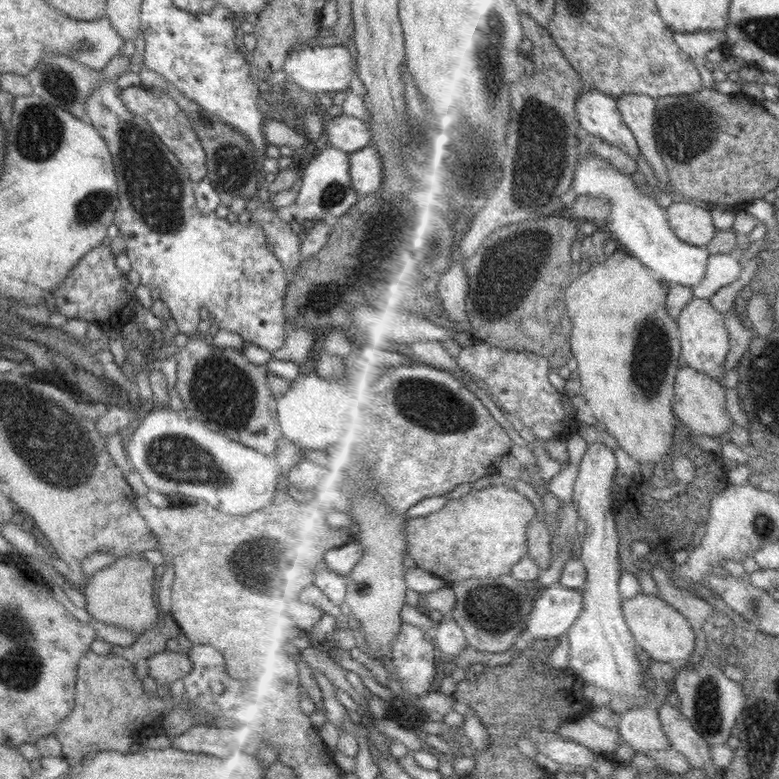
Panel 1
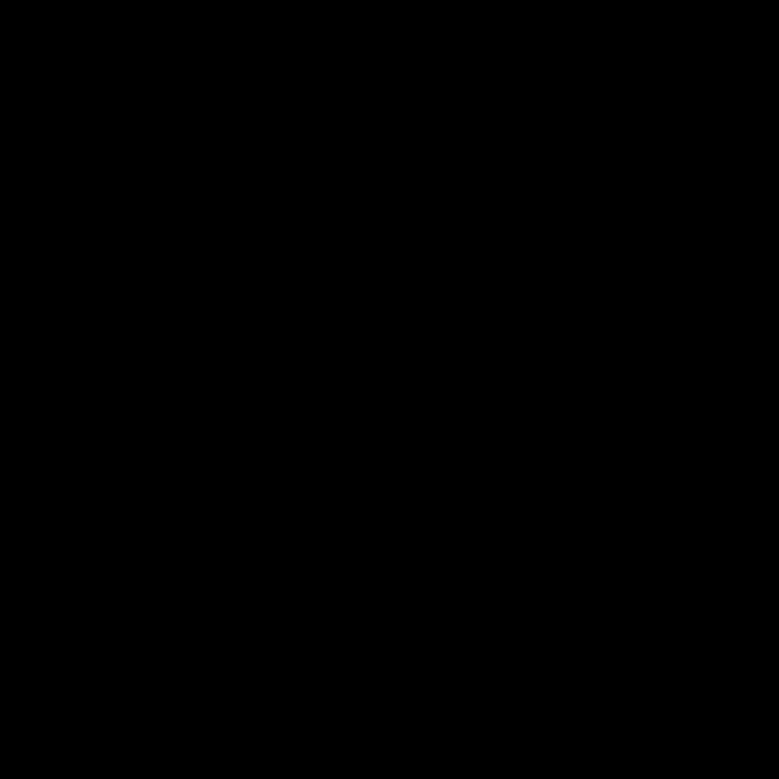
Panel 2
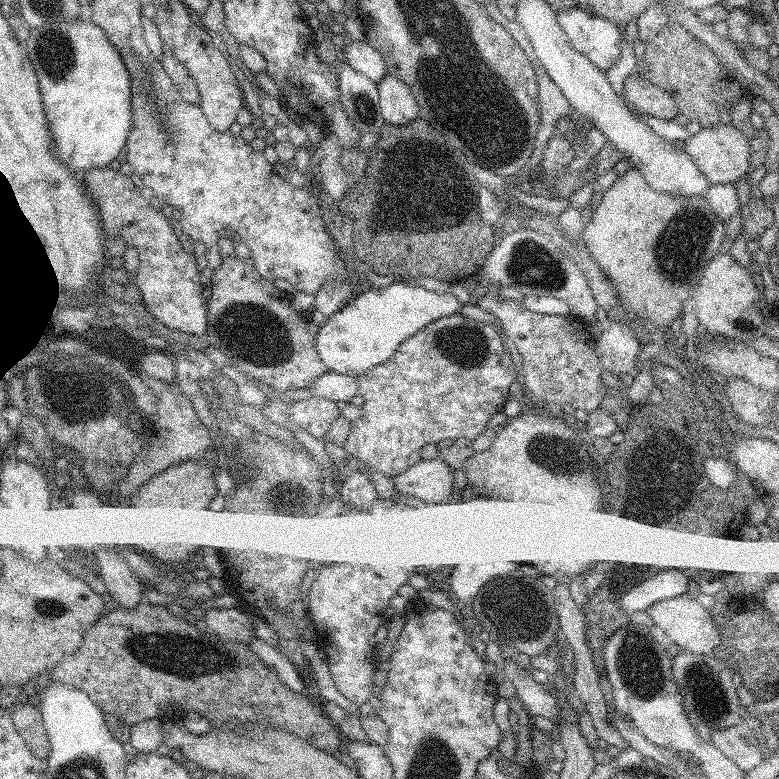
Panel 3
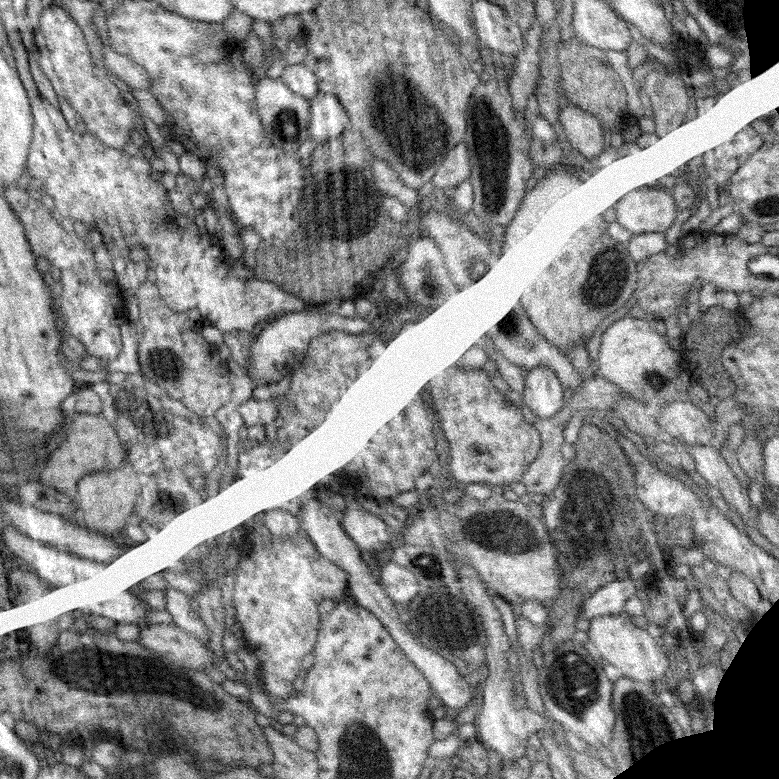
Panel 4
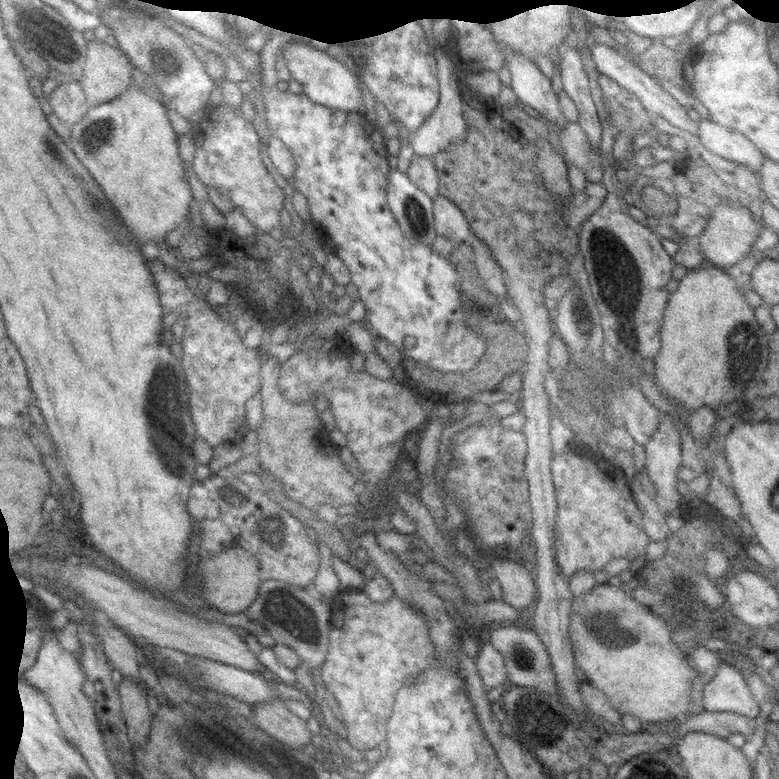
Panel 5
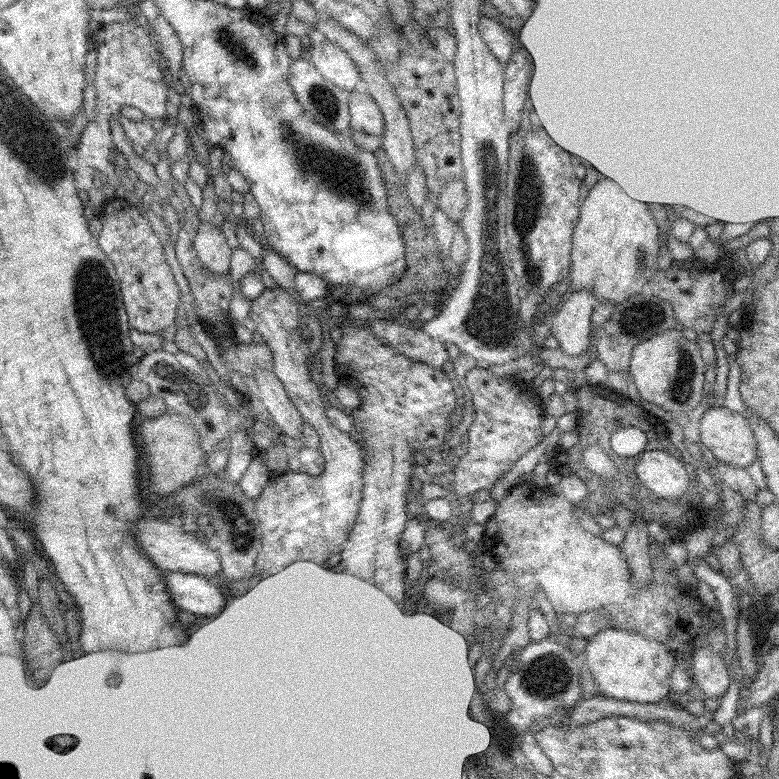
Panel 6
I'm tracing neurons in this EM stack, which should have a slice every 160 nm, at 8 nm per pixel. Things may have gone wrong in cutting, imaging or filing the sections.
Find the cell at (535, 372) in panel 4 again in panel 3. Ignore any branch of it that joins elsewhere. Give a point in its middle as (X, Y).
(616, 349)

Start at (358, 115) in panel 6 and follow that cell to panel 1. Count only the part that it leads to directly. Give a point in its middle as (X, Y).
(365, 169)

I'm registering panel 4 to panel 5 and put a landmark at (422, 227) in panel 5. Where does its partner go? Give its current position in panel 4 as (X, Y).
(300, 123)

